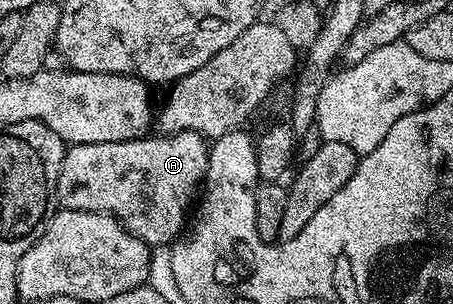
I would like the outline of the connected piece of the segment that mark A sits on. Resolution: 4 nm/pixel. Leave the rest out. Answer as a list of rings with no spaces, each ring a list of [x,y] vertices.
[[[189,130],[159,136],[160,138],[152,137],[141,136],[125,142],[69,145],[64,152],[56,185],[57,203],[65,210],[110,214],[118,219],[131,234],[138,236],[152,248],[175,242],[186,226],[184,213],[187,212],[188,205],[190,210],[204,181],[204,173],[208,167],[209,143],[204,135],[195,134]]]

